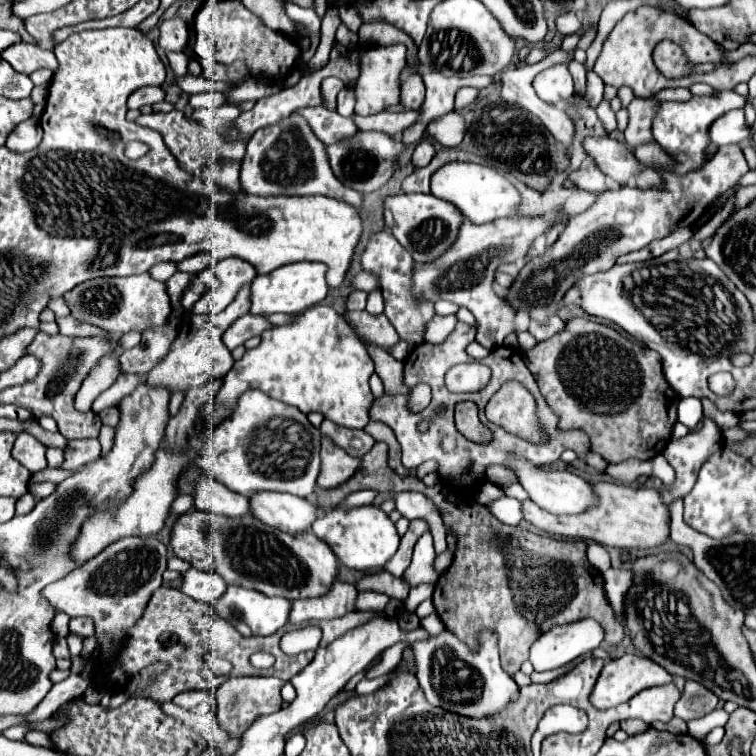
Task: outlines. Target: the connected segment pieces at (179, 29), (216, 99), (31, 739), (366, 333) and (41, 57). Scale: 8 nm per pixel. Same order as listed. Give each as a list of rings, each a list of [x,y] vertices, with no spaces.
[[[173,17],[167,19],[159,25],[161,35],[159,35],[159,45],[165,51],[183,51],[189,39],[189,23],[185,19]]]
[[[209,91],[209,93],[197,93],[197,95],[191,95],[189,97],[189,105],[193,109],[201,109],[201,107],[219,107],[225,103],[225,97],[223,93],[217,93],[217,91]]]
[[[29,731],[25,735],[25,741],[31,745],[39,745],[39,747],[53,747],[47,739],[47,733],[41,733],[41,731]]]
[[[347,311],[345,317],[351,323],[353,331],[359,335],[359,339],[367,345],[377,345],[389,351],[393,345],[401,341],[385,315],[375,317],[375,315],[369,315],[367,311]]]
[[[19,41],[11,47],[7,47],[7,51],[1,53],[1,57],[19,73],[33,73],[35,69],[59,69],[59,63],[53,55],[53,51],[43,51],[39,47],[35,47],[33,43],[25,43],[25,41]]]

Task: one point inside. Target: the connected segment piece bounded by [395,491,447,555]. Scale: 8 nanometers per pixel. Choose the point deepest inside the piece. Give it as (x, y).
(412, 505)

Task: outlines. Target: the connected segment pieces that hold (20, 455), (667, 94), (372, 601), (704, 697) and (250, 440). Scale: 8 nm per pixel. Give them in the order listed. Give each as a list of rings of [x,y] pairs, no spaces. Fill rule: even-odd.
[[[21,431],[17,435],[15,447],[13,447],[13,457],[17,461],[21,461],[25,467],[31,467],[31,471],[41,471],[47,467],[45,461],[45,451],[47,447],[43,443],[39,443],[35,437],[31,437],[31,433]]]
[[[665,89],[651,99],[657,99],[657,101],[689,101],[691,97],[693,95],[689,93],[689,89]]]
[[[361,591],[359,599],[357,599],[357,609],[361,611],[383,611],[387,607],[387,603],[391,601],[389,595],[379,593],[379,591]]]
[[[687,681],[683,697],[675,705],[675,715],[685,721],[691,721],[695,717],[703,717],[711,713],[717,707],[717,701],[719,701],[717,695],[705,689],[703,685],[695,681]]]
[[[253,389],[239,397],[239,405],[231,419],[215,425],[207,433],[207,441],[205,435],[195,437],[191,447],[197,451],[195,465],[231,491],[247,497],[261,491],[285,491],[311,499],[317,491],[317,477],[321,471],[319,439],[319,429],[315,429],[297,407]]]

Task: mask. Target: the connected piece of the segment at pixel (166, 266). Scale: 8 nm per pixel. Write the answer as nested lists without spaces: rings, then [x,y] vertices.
[[[173,261],[157,263],[157,265],[153,265],[153,267],[149,269],[149,273],[151,273],[151,277],[155,277],[155,279],[167,281],[173,273],[177,273],[177,263],[173,263]]]

